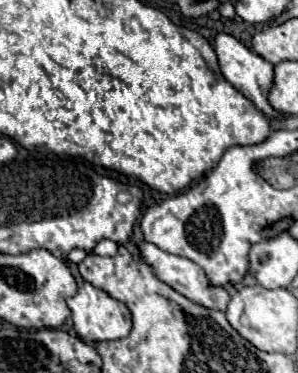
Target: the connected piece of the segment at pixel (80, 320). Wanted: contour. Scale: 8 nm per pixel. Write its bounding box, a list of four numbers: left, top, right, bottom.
[67,283,131,343]

